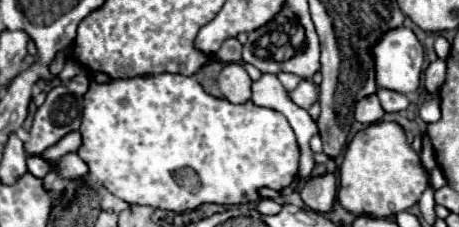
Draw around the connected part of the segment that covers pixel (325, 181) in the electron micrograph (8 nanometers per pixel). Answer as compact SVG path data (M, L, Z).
M334 175L312 177L304 183L300 197L312 211L330 211L336 201L336 179Z

